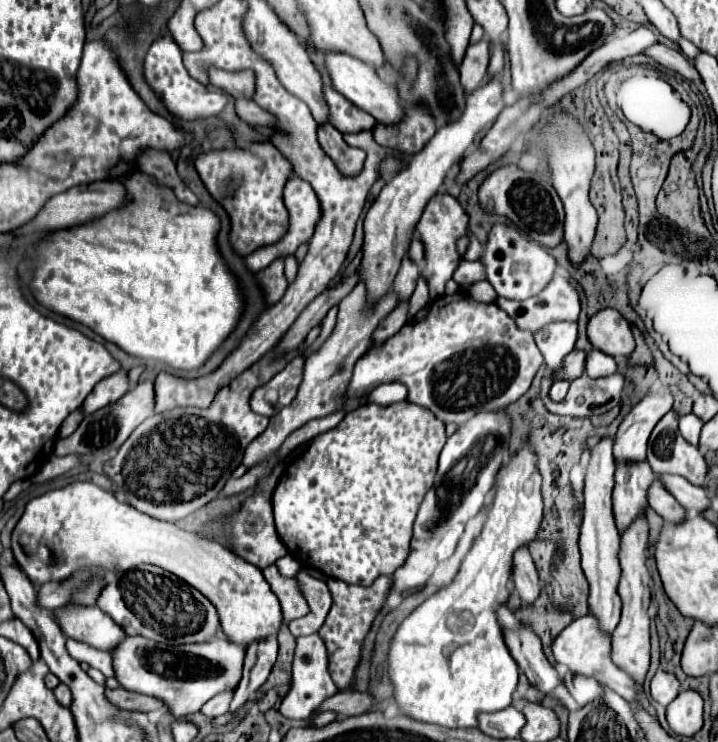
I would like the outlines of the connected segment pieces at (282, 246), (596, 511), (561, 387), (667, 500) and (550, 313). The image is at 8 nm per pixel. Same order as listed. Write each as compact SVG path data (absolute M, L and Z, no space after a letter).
M292 177L284 189L284 203L290 213L290 225L286 235L262 249L256 249L246 257L246 265L252 271L260 271L270 265L280 255L290 255L298 249L300 243L308 241L314 233L314 225L318 221L318 199L310 183L300 177Z
M602 439L590 449L590 463L586 473L584 487L584 513L580 523L580 555L582 555L582 571L590 585L588 609L590 615L596 617L602 633L612 635L620 621L622 601L616 593L618 587L618 529L612 515L612 487L614 487L614 455L612 455L612 439Z
M564 379L554 381L554 385L552 385L552 389L550 389L550 399L552 399L552 401L562 401L562 399L566 397L568 385L570 385L570 383L564 381Z
M654 475L654 481L648 489L648 505L664 519L664 521L680 521L682 515L686 515L684 507L674 501L674 495L664 489L664 483L660 479L662 475Z
M554 275L546 289L526 301L496 299L520 329L538 333L552 321L578 321L580 297L574 285L564 275Z

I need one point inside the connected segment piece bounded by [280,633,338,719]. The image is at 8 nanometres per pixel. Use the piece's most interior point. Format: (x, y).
(311, 681)

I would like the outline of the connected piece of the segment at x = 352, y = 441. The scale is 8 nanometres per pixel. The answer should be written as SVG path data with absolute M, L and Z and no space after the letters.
M410 401L392 403L388 407L366 403L348 411L338 427L316 435L312 445L290 461L272 493L276 531L288 553L326 577L356 585L370 585L378 575L394 573L408 553L412 523L422 493L426 493L434 481L438 453L444 443L446 433L442 421Z

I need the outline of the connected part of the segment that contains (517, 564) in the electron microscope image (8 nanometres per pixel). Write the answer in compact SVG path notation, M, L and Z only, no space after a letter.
M526 549L514 557L514 587L524 605L532 605L540 597L540 579L534 561Z

